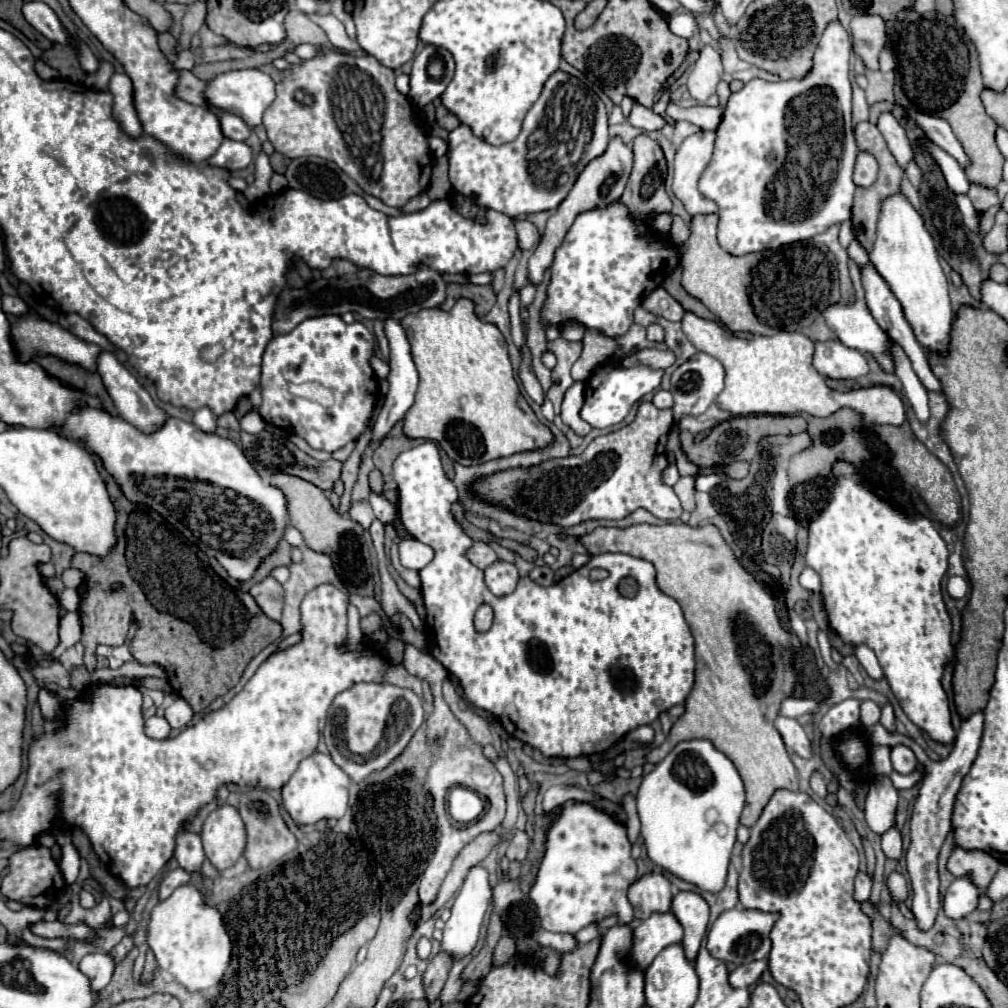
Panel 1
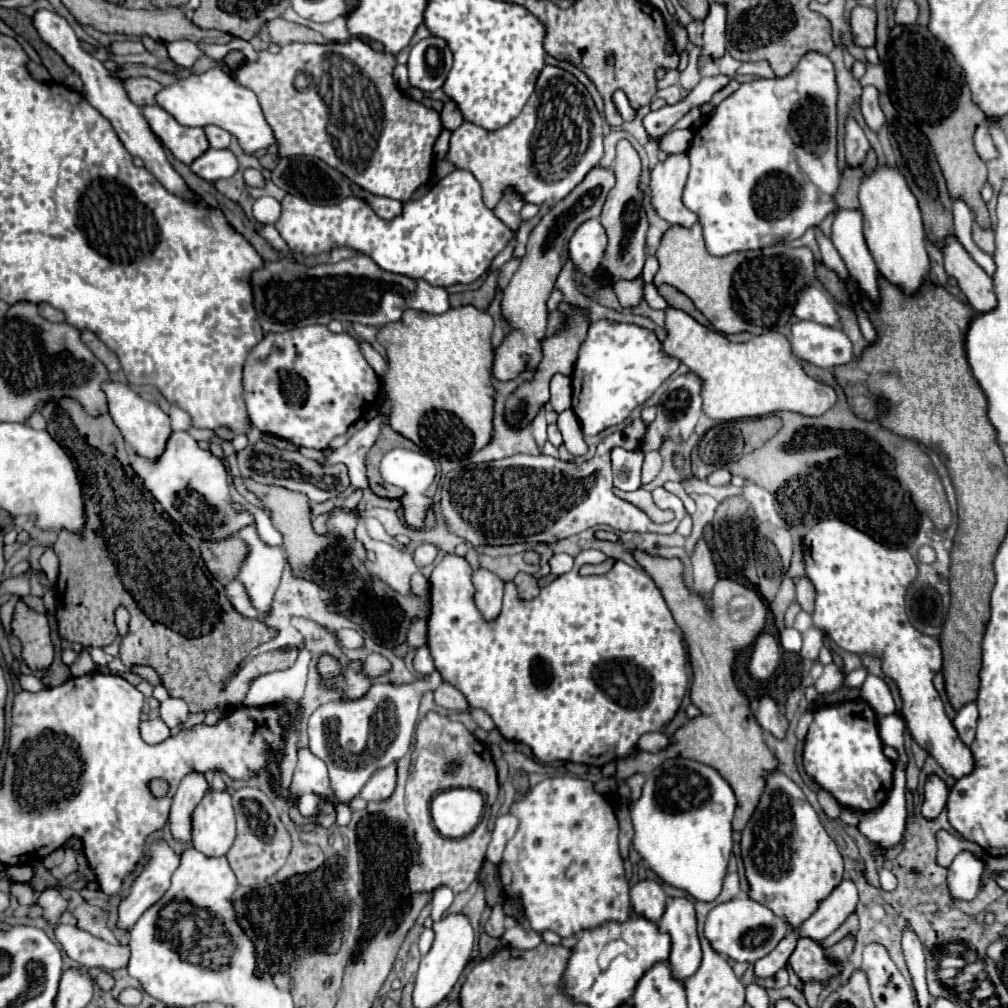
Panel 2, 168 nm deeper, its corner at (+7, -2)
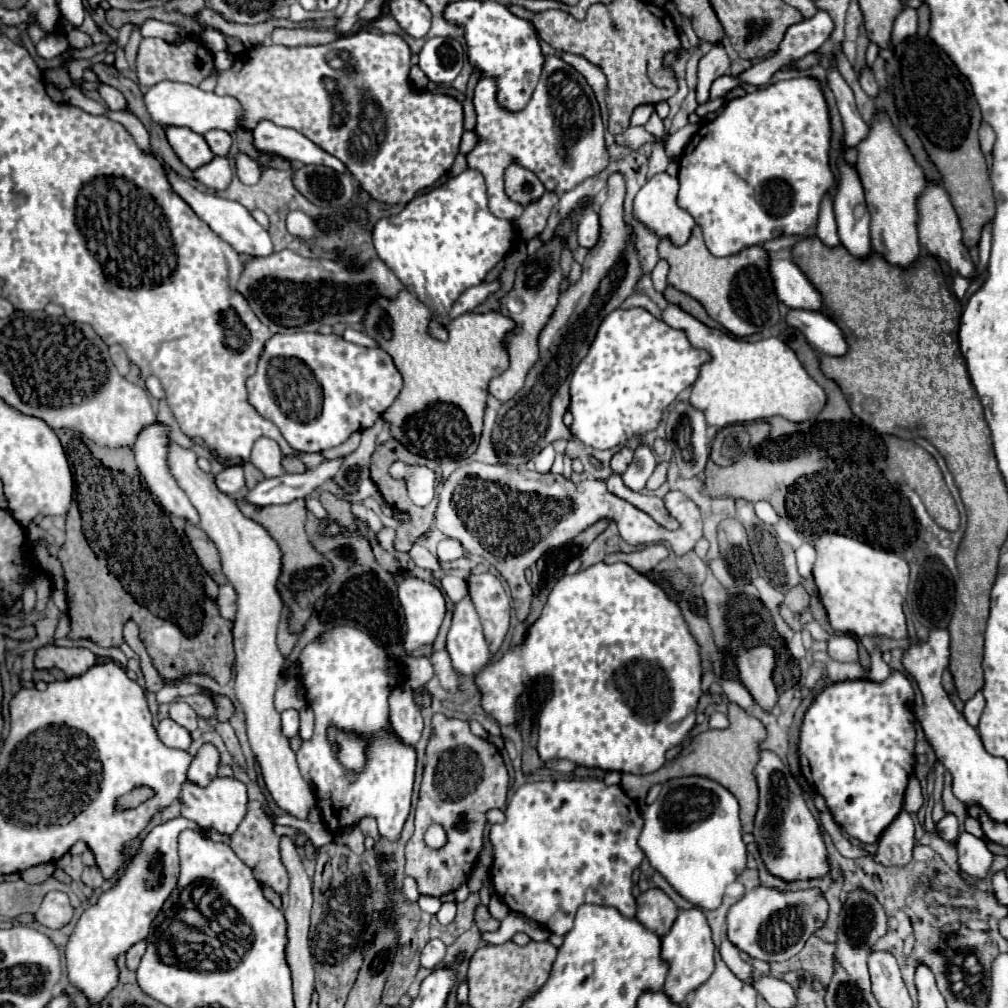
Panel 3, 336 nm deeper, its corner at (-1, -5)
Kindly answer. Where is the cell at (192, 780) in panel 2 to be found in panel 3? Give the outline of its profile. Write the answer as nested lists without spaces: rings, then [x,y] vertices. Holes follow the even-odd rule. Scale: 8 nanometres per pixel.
[[[203,745],[199,749],[199,753],[195,755],[191,767],[189,767],[187,779],[193,785],[205,787],[217,777],[217,769],[219,769],[219,753],[217,753],[217,749],[213,745]]]

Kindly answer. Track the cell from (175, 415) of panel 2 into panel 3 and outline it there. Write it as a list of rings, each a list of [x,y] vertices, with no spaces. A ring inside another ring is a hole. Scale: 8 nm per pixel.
[[[147,377],[147,391],[155,397],[155,399],[165,399],[165,389],[163,389],[163,385],[159,383],[159,379],[157,377]]]

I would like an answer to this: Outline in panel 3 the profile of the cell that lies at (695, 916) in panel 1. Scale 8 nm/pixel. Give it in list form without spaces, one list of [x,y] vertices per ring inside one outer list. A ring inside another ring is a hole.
[[[691,907],[685,911],[679,911],[679,917],[675,919],[669,933],[663,937],[661,957],[669,963],[669,975],[663,985],[663,991],[669,995],[673,1003],[685,1003],[685,997],[691,989],[697,989],[707,977],[713,973],[713,941],[711,941],[711,929],[707,925],[707,919],[701,909]]]

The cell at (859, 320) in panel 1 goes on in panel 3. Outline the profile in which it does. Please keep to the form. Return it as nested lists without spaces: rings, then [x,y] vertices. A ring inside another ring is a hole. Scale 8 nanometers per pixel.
[[[771,259],[771,275],[779,301],[791,309],[821,311],[823,295],[813,287],[797,263],[787,259]]]

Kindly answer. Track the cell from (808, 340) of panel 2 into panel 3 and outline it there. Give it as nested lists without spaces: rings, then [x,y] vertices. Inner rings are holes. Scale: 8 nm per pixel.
[[[791,309],[785,321],[799,329],[807,343],[817,349],[821,355],[829,357],[843,357],[849,349],[847,339],[843,331],[823,313],[811,313],[811,311],[801,311],[801,309]]]

